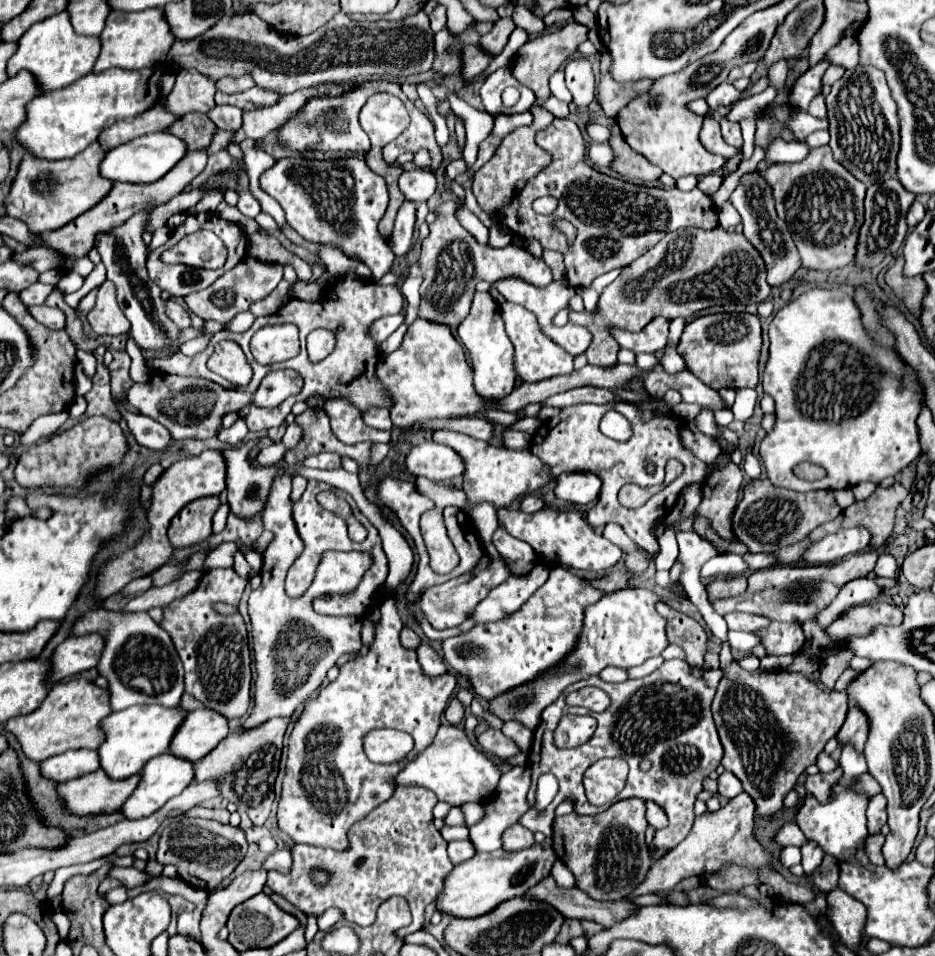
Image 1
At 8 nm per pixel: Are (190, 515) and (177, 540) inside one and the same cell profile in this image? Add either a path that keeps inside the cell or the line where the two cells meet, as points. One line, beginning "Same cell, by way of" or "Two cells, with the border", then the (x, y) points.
Same cell, by way of (182, 528)

